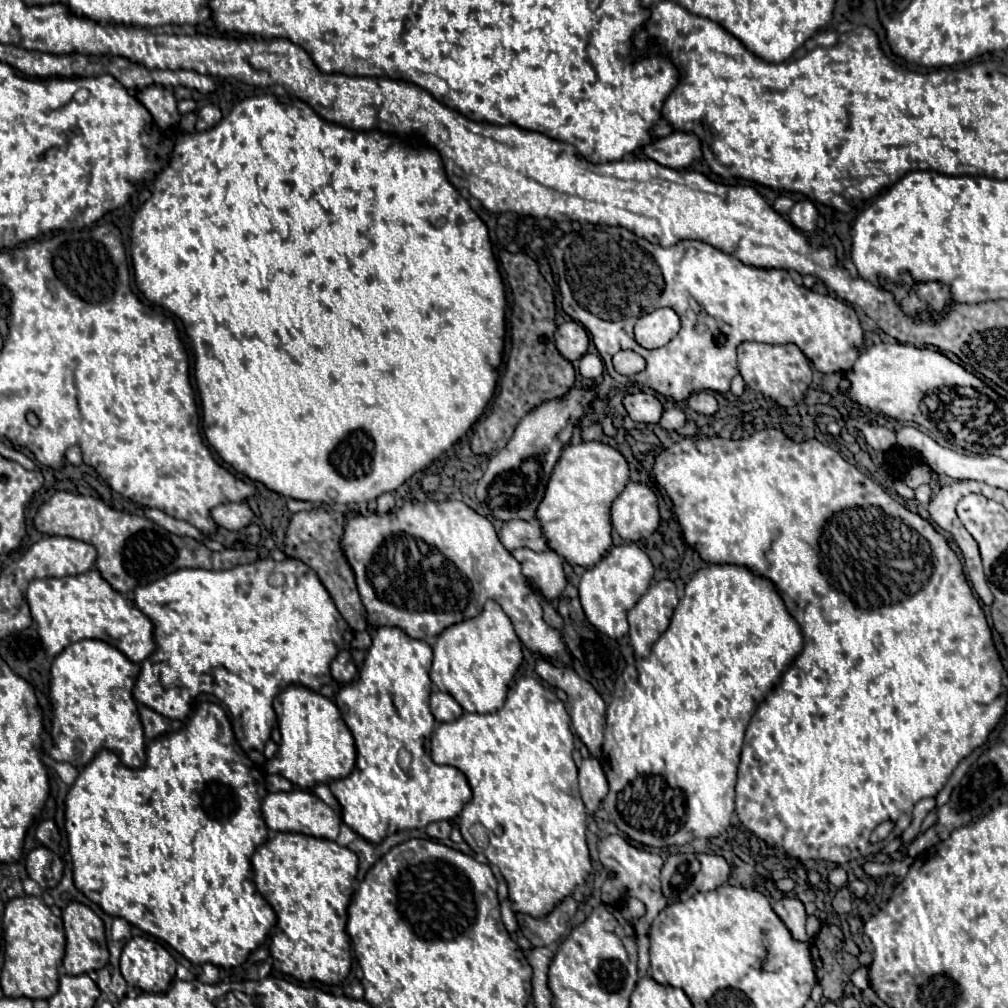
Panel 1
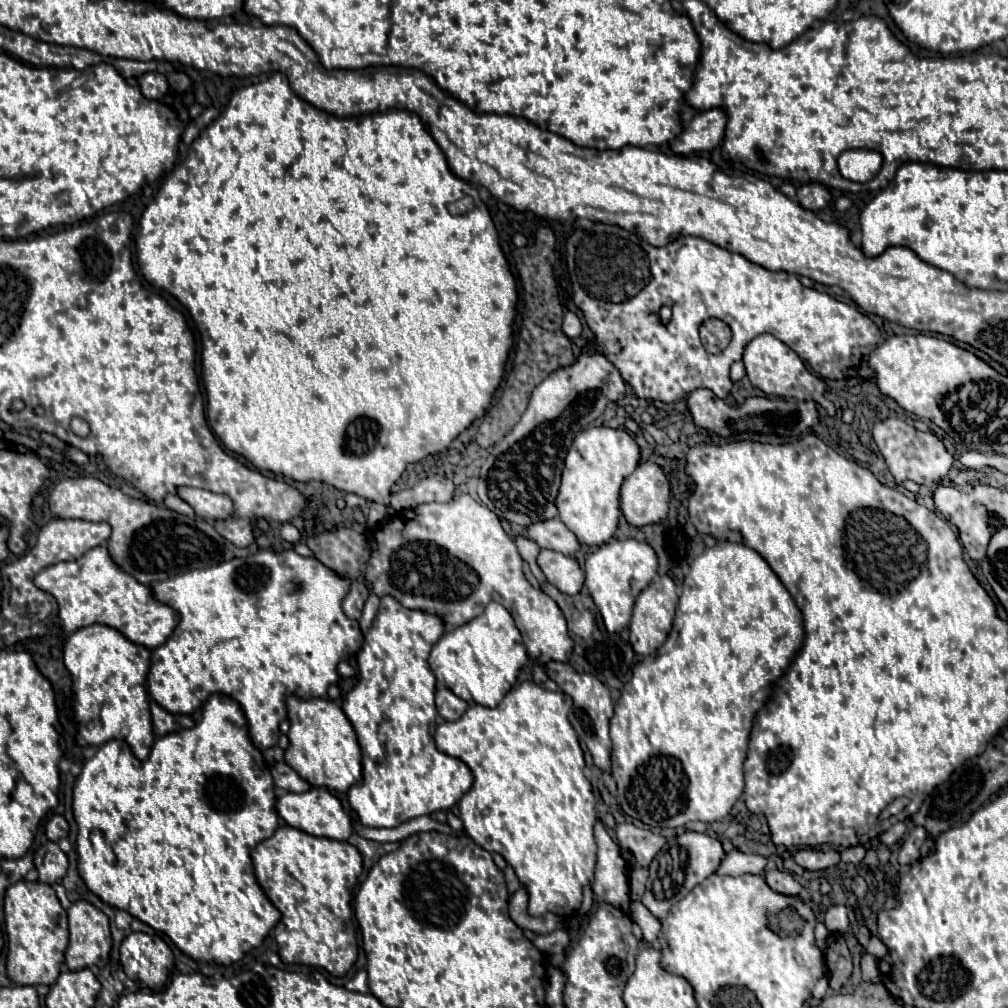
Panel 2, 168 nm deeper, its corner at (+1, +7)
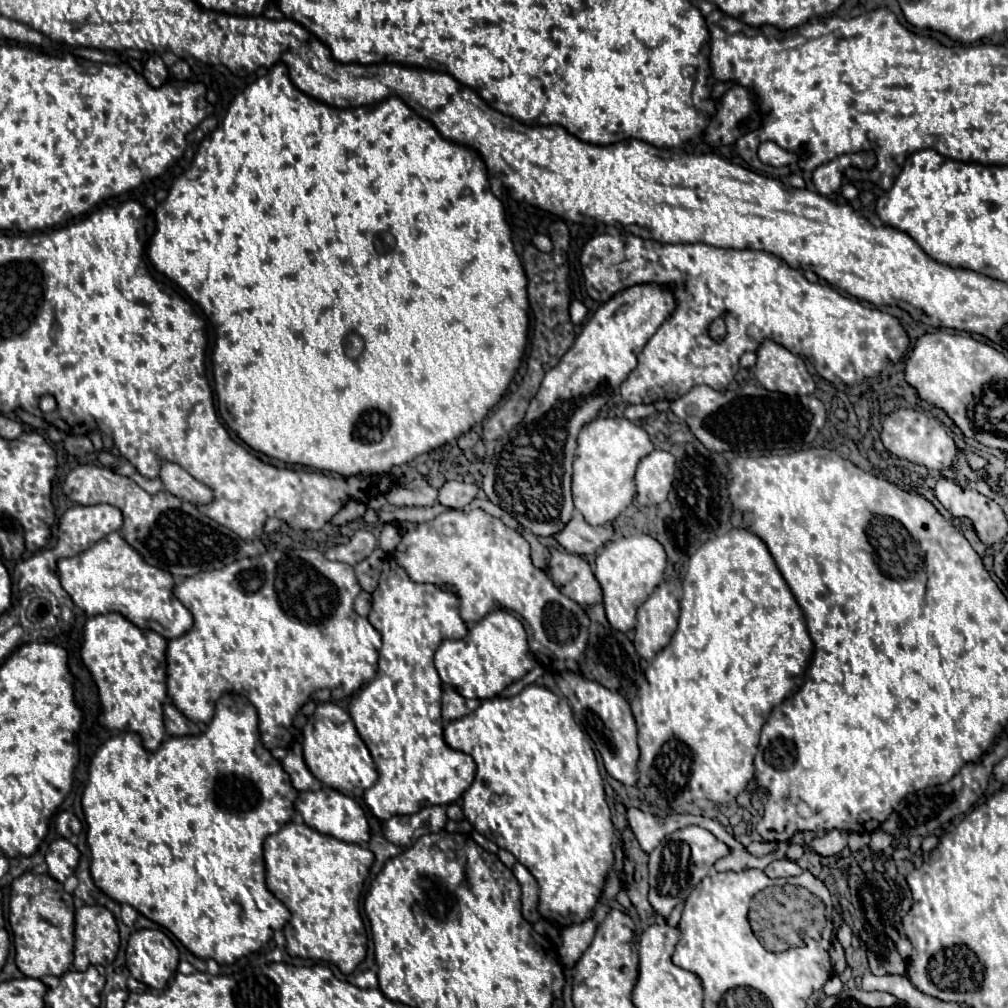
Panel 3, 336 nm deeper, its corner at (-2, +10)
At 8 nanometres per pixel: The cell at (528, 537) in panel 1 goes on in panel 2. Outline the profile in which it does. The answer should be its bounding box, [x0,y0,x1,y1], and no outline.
[526,517,582,555]

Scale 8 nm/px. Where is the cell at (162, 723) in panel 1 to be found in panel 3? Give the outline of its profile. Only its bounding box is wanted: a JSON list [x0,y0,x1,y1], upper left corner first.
[163,700,189,736]

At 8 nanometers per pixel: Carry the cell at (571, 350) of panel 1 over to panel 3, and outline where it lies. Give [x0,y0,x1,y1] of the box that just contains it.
[571,302,587,324]

